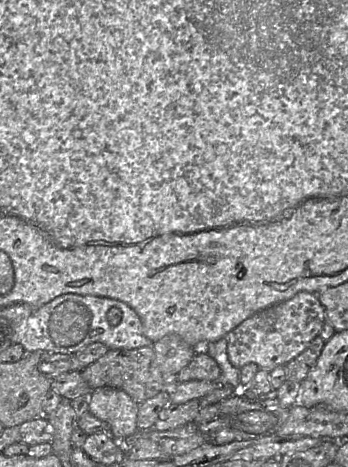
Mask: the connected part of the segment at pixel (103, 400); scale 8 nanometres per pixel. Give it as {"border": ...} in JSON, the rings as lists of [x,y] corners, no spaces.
{"border":[[[101,387],[89,395],[89,412],[106,423],[120,443],[138,431],[138,409],[139,404],[120,389]]]}

